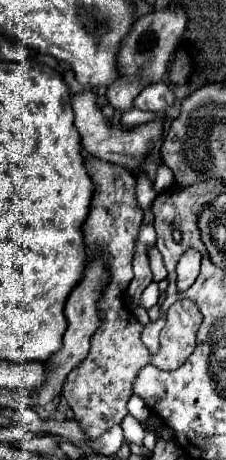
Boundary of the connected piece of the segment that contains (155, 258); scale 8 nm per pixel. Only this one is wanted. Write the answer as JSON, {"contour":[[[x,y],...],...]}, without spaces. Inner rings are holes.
{"contour":[[[158,249],[150,251],[150,267],[154,273],[154,281],[162,281],[166,277],[166,267],[164,267],[164,261],[162,261],[162,255]]]}

